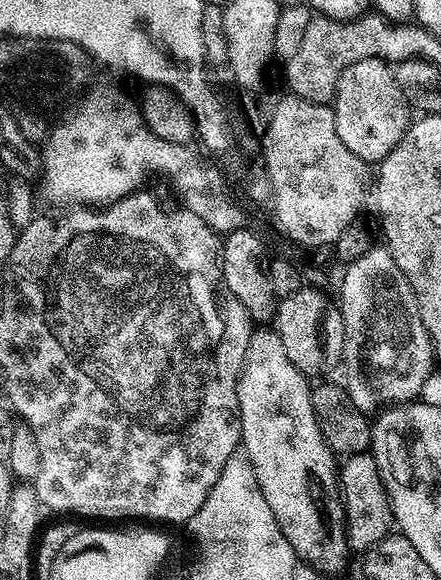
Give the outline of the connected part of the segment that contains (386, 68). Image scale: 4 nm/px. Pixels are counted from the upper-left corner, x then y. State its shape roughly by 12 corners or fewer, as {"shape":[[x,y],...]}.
{"shape":[[362,59],[342,71],[338,139],[384,160],[410,124],[395,68]]}

